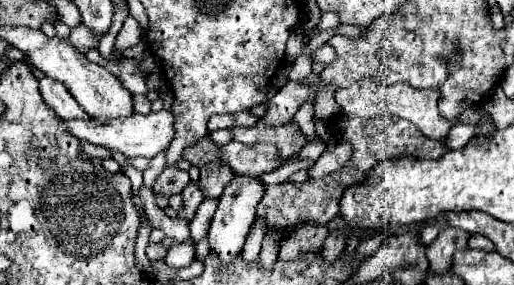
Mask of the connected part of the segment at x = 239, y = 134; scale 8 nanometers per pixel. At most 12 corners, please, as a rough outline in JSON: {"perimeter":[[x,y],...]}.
{"perimeter":[[296,123],[234,127],[244,145],[270,143],[282,159],[306,143]]}

